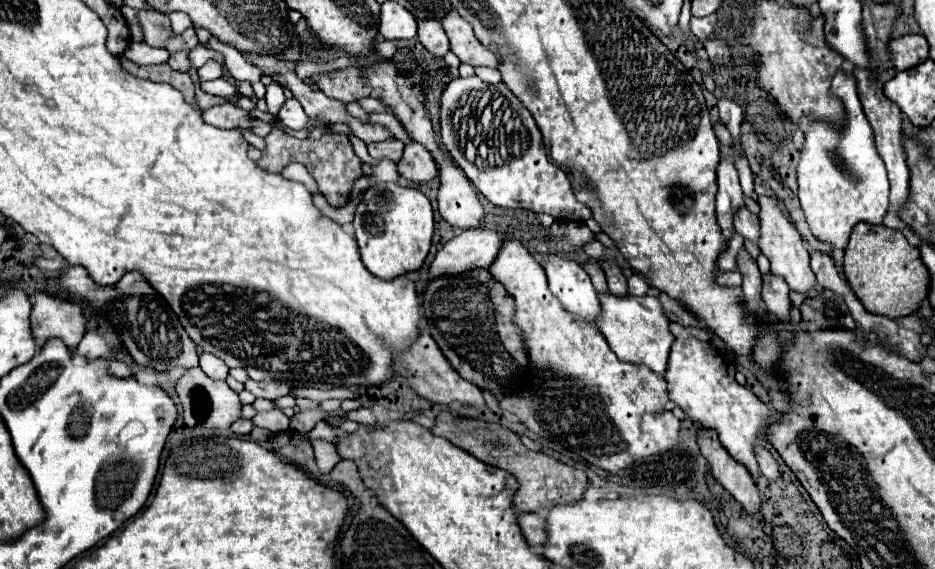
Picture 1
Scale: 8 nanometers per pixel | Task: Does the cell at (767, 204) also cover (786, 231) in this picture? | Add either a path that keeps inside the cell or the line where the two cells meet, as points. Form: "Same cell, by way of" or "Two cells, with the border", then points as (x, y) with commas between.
Same cell, by way of (777, 218)

